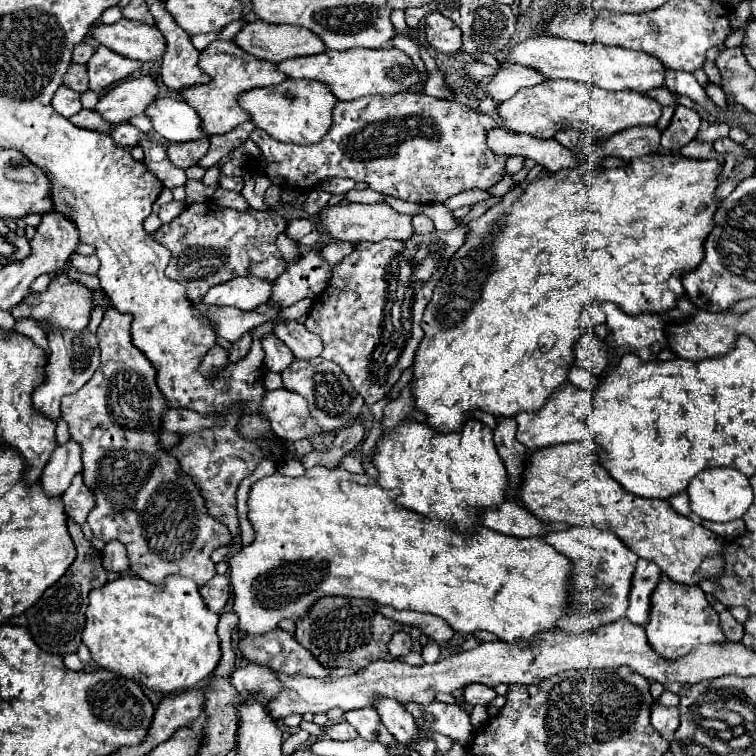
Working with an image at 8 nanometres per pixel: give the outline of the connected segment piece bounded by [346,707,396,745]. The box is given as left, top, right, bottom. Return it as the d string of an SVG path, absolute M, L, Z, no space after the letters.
M370 707L354 709L354 711L348 711L346 715L348 715L348 723L358 731L358 735L362 739L380 741L384 745L396 743L396 739L392 739L392 735L384 727L384 723L380 723L380 717L374 709L370 709Z

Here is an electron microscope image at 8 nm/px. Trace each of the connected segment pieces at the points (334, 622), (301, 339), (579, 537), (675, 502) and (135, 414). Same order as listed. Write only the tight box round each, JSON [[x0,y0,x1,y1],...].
[[294,597,404,669],[274,321,322,359],[544,527,638,633],[668,491,690,517],[62,307,230,587]]

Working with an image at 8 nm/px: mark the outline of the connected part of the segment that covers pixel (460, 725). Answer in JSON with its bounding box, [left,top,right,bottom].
[404,701,474,745]

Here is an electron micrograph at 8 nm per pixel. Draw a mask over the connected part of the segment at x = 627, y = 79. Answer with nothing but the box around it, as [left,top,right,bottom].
[500,37,666,93]

